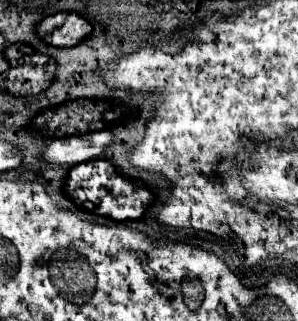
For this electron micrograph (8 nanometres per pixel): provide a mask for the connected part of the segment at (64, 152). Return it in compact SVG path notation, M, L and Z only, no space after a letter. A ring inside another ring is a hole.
M88 132L78 136L66 136L60 140L52 140L40 152L40 160L58 166L76 166L80 162L88 162L104 152L104 148L112 142L112 132Z

